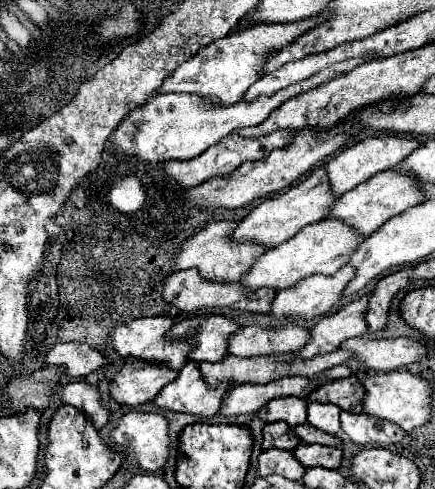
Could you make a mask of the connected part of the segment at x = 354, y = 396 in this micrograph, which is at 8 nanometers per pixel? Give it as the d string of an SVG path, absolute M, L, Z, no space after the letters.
M349 376L349 378L335 380L331 384L319 386L317 390L313 390L307 402L323 402L323 404L331 402L331 404L337 404L341 410L361 412L363 396L365 396L365 386L357 380L357 376Z

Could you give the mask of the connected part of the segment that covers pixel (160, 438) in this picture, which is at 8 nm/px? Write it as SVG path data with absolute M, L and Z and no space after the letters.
M129 412L111 432L111 440L133 450L137 462L147 472L157 472L169 458L169 422L155 412Z

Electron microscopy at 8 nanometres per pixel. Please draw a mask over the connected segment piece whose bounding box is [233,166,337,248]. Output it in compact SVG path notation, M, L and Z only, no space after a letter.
M319 166L317 170L313 170L307 180L295 184L293 188L289 188L285 194L277 196L277 198L267 198L263 200L255 210L251 210L245 220L237 226L237 230L233 232L233 238L239 242L257 242L265 248L273 248L283 244L285 240L293 238L303 226L307 224L315 224L321 222L327 214L329 208L337 202L337 194L331 190L329 186L329 176L325 166Z

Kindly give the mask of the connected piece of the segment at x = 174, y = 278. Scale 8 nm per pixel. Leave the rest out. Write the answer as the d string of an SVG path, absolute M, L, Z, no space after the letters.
M181 270L181 272L173 272L167 278L165 290L163 290L163 298L165 302L177 306L183 312L195 312L195 310L203 310L203 308L223 308L223 306L231 306L231 308L239 308L239 310L249 310L249 312L269 312L271 310L271 302L275 298L275 288L261 288L261 290L249 290L247 286L243 286L241 282L211 282L205 280L199 270Z

